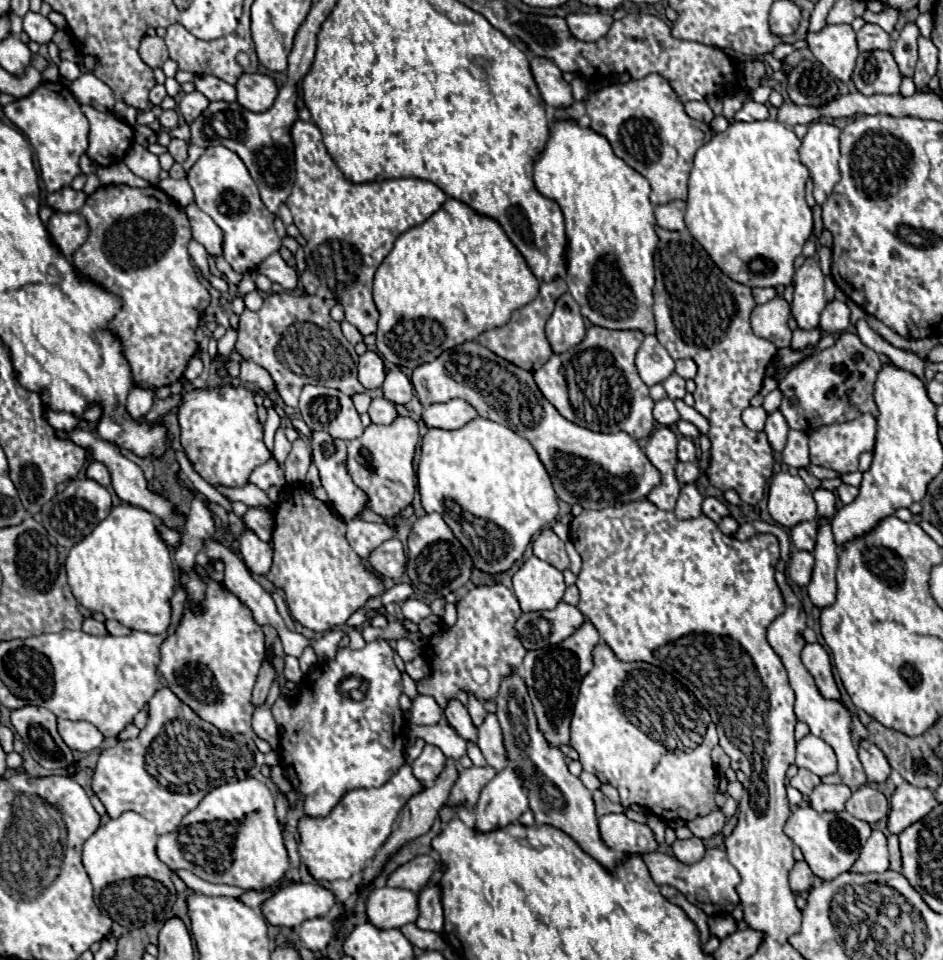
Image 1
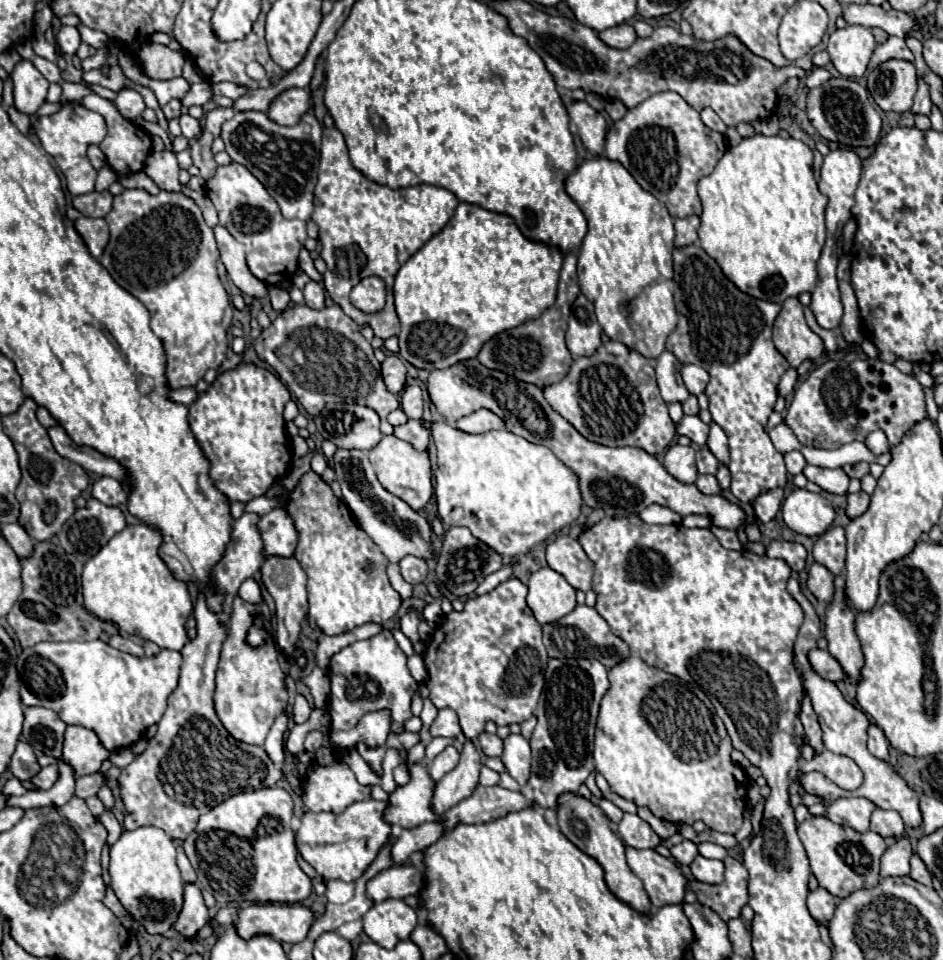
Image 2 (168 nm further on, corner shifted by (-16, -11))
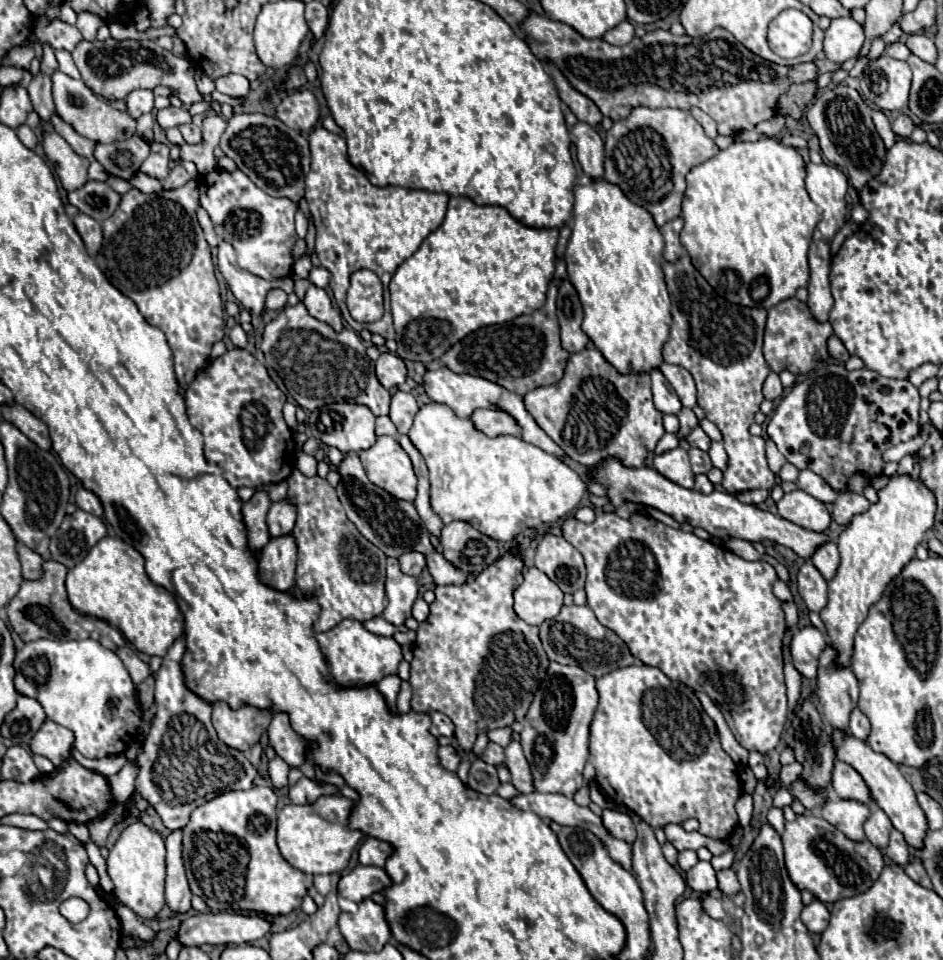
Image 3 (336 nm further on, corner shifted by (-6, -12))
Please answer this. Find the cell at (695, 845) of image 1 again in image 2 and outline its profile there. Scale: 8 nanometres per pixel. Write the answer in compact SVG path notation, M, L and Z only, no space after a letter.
M696 856L690 864L692 876L704 884L722 884L724 882L724 864L720 860L708 860L704 856Z

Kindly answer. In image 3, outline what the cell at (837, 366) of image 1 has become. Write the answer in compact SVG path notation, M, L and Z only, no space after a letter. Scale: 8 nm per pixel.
M820 363L790 393L782 397L774 409L766 433L776 443L778 451L798 469L810 469L824 477L838 491L862 493L862 487L880 475L884 461L882 451L898 443L910 441L920 425L920 395L908 379L888 379L872 369L848 371L842 363Z

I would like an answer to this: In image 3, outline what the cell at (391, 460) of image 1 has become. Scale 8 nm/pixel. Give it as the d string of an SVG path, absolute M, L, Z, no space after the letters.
M378 437L370 449L358 453L368 479L396 499L416 499L416 475L410 457L394 437Z

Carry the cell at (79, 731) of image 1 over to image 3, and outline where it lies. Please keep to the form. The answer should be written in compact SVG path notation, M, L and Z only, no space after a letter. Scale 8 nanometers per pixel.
M44 721L40 731L30 741L32 753L48 757L54 763L54 767L64 767L66 763L70 763L72 747L74 733L54 721Z

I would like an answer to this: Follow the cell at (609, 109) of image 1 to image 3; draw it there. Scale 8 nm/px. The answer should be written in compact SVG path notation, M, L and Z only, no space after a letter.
M638 105L626 119L620 119L606 133L604 179L618 185L636 205L648 209L656 225L682 215L686 173L714 157L720 149L704 133L700 123L686 109L650 109Z

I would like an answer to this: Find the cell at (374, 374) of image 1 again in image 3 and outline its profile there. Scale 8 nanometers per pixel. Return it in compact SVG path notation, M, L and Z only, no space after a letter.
M386 351L376 361L376 377L386 389L398 387L406 379L406 365L400 357Z

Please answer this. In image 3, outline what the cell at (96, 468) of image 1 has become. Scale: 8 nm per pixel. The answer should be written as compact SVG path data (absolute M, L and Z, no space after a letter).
M80 487L80 489L78 489L78 493L76 493L76 505L78 505L80 509L84 509L84 511L88 511L88 513L96 515L96 517L102 517L102 513L104 513L102 503L100 503L100 499L98 499L98 495L90 493L90 491L88 491L88 489L84 489L84 487Z

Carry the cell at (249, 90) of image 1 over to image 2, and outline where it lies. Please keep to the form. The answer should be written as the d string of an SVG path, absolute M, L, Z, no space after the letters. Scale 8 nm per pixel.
M290 88L288 92L282 92L272 102L272 108L268 110L268 118L284 126L294 126L302 120L302 116L310 110L310 106L312 106L312 100L308 90Z

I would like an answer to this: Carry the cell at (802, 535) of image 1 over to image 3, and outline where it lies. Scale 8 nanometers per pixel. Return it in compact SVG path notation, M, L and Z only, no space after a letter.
M826 541L824 545L820 545L814 555L810 557L810 561L814 563L814 567L822 573L822 577L826 581L830 581L836 575L838 569L838 547L834 541Z

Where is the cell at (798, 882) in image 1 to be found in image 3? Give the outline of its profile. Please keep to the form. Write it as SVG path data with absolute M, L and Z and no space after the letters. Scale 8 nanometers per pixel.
M814 899L802 911L802 923L808 927L810 933L824 931L826 925L828 925L828 919L830 919L830 913L828 913L826 905L822 901L818 901L818 899Z

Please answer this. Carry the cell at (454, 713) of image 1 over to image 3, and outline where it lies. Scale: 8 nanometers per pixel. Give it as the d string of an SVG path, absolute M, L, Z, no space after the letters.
M488 743L488 747L484 749L484 753L480 757L482 757L482 761L486 761L490 765L502 765L504 763L504 749L496 743Z

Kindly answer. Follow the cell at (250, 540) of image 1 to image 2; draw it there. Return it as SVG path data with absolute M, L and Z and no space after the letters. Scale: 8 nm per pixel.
M274 508L260 518L260 534L264 540L264 556L292 556L298 544L298 530L286 508Z

